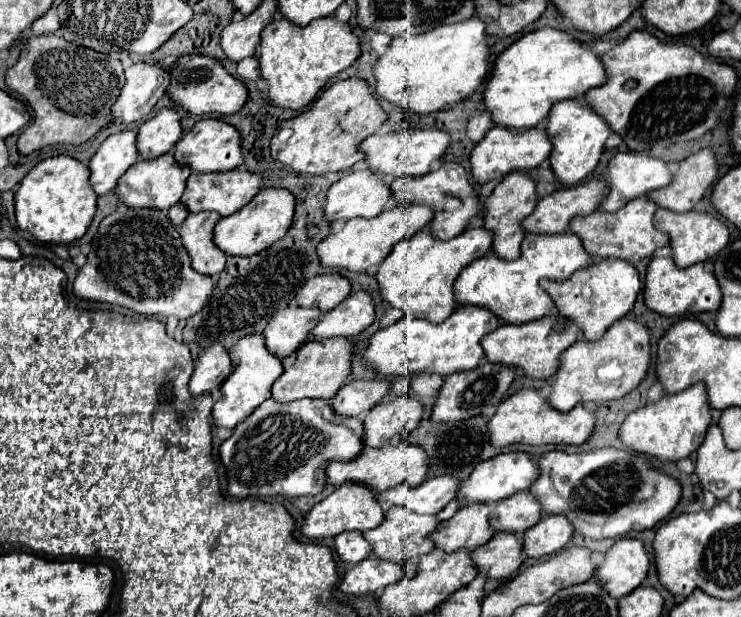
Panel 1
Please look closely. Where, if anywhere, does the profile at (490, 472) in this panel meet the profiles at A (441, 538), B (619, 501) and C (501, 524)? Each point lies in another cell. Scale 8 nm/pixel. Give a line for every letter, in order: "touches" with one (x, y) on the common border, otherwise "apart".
A: touches (474, 503)
B: touches (534, 475)
C: touches (509, 496)

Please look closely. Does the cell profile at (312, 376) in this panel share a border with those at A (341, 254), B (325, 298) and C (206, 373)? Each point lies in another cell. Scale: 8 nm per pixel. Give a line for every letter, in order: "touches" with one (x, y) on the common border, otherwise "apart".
A: apart
B: apart
C: apart

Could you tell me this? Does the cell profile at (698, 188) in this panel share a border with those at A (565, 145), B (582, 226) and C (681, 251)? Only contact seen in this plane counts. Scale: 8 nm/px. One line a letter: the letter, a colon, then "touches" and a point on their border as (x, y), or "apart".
A: apart
B: touches (651, 201)
C: touches (675, 210)

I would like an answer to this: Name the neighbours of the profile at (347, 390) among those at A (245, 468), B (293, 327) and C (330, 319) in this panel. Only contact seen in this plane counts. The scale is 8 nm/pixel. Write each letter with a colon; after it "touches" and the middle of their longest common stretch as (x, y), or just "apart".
A: touches (340, 415)
B: apart
C: apart

